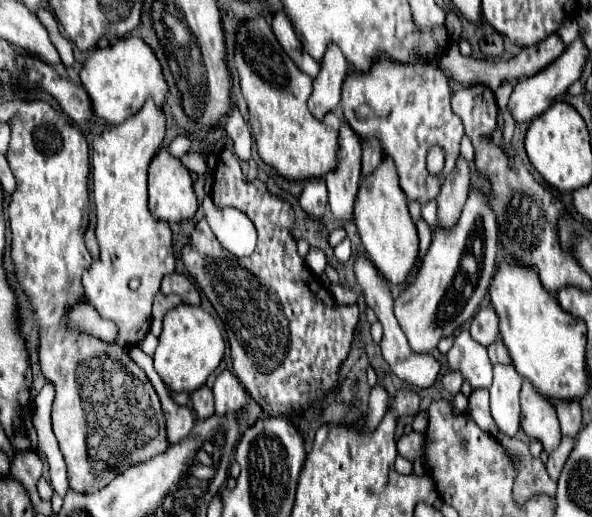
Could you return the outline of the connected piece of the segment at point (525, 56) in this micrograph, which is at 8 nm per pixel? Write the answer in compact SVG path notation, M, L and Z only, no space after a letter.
M552 33L548 35L546 39L538 41L536 45L530 45L530 47L524 47L518 55L514 55L512 59L508 61L500 61L500 59L474 59L474 57L464 57L460 51L458 51L458 43L452 41L448 45L448 49L444 51L444 55L440 57L438 61L438 67L440 71L452 81L452 83L462 83L462 85L488 85L490 89L496 89L500 83L504 81L516 81L516 79L526 79L526 77L532 77L536 75L538 71L542 71L544 67L548 67L552 61L556 61L562 53L564 53L566 45L562 43L560 35L558 33Z

